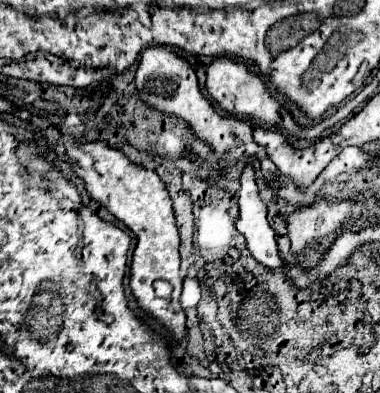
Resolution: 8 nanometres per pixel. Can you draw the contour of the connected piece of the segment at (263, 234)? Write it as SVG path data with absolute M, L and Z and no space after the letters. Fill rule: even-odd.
M246 165L240 175L240 215L236 229L246 237L248 249L254 259L266 267L284 267L282 257L278 255L276 233L266 219L266 205L258 193L254 167Z

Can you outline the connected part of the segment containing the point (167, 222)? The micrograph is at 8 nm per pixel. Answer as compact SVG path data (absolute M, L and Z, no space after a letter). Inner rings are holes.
M98 141L98 153L92 153L94 165L90 169L82 169L74 165L74 171L86 183L88 195L102 203L116 219L120 219L136 237L136 249L132 257L132 275L130 275L130 289L138 299L138 305L148 311L158 323L166 325L168 331L182 339L186 337L186 315L180 307L180 293L182 293L182 277L180 277L180 255L178 255L178 229L174 223L172 199L166 191L164 181L158 177L156 171L148 171L142 165L128 161L128 157L120 149L112 149L106 141ZM156 279L168 281L172 285L170 299L160 299L154 295L152 283Z

